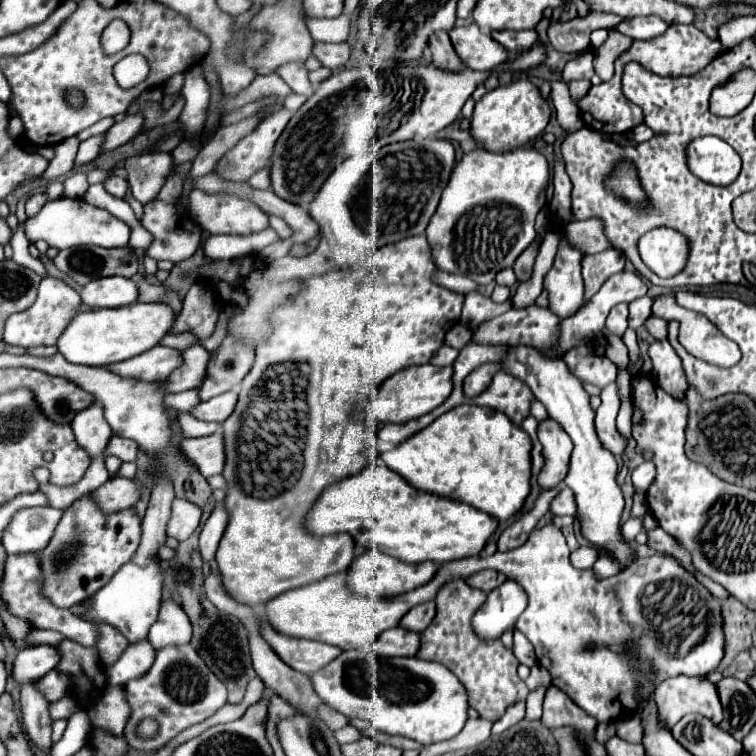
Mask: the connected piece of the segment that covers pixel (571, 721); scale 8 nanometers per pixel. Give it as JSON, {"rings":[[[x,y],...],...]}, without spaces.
{"rings":[[[551,685],[543,703],[543,723],[551,729],[573,727],[583,735],[593,735],[599,721],[579,709],[559,687]]]}

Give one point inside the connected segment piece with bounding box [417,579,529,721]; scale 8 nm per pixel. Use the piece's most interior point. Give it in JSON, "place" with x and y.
{"place":[489,671]}

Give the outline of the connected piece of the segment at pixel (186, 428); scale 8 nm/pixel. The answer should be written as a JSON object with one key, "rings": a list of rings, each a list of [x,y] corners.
{"rings":[[[178,411],[177,419],[181,426],[183,437],[205,437],[211,433],[217,433],[221,429],[219,423],[205,423],[205,421],[197,421],[191,414]]]}

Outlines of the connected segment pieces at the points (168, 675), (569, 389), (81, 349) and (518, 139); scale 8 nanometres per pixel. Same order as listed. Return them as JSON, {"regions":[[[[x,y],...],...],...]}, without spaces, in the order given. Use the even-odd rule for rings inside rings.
{"regions":[[[[187,643],[187,645],[169,645],[155,653],[155,663],[151,669],[137,679],[131,679],[125,685],[127,701],[131,705],[131,715],[125,725],[123,737],[131,749],[137,751],[157,751],[165,743],[169,743],[179,731],[197,725],[205,719],[209,719],[217,709],[221,709],[227,703],[227,689],[225,685],[207,669],[199,653]],[[145,717],[151,717],[159,723],[157,737],[149,741],[141,741],[135,737],[135,727]]],[[[509,347],[507,357],[500,363],[483,364],[465,378],[463,390],[467,397],[483,392],[492,380],[493,375],[503,369],[505,373],[511,373],[513,377],[519,377],[523,383],[529,385],[535,399],[539,399],[549,417],[553,417],[561,427],[567,431],[567,435],[573,441],[573,455],[569,463],[569,473],[565,477],[565,485],[573,489],[577,499],[577,513],[581,519],[581,531],[583,537],[593,543],[599,549],[609,549],[615,559],[621,561],[623,567],[627,567],[633,561],[633,549],[625,543],[625,539],[619,533],[619,519],[623,513],[623,495],[615,481],[617,477],[617,461],[615,457],[603,449],[597,433],[595,433],[595,411],[589,405],[589,395],[583,389],[581,381],[567,369],[567,363],[563,359],[551,359],[541,355],[533,347]]],[[[133,303],[117,309],[91,309],[79,313],[63,331],[57,341],[59,353],[71,363],[79,365],[109,365],[131,359],[159,345],[159,341],[171,331],[177,315],[165,303]]],[[[511,81],[507,85],[499,85],[493,91],[487,91],[475,105],[471,117],[471,135],[477,145],[489,151],[509,151],[525,145],[527,141],[541,135],[549,123],[551,105],[541,97],[539,87],[531,81]]]]}

